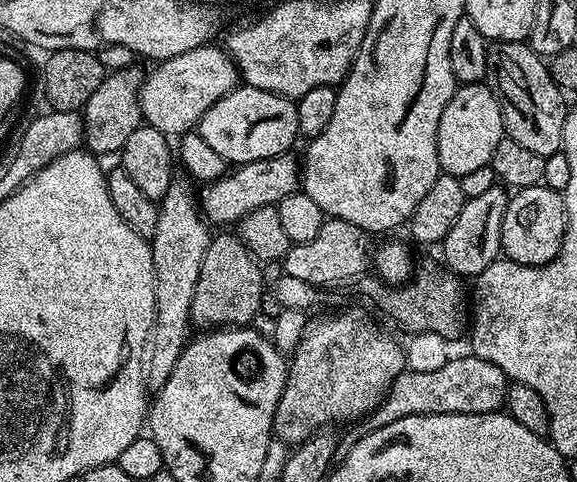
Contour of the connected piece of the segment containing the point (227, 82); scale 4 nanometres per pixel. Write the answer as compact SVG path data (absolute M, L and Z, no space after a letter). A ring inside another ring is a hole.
M206 46L187 50L187 54L179 54L170 60L160 61L153 73L144 77L141 86L141 115L144 123L150 124L155 130L159 130L164 136L180 138L187 132L192 132L200 125L203 114L219 102L228 92L232 92L239 84L237 64L224 47Z

